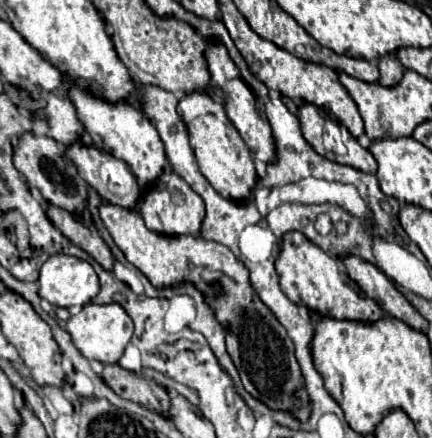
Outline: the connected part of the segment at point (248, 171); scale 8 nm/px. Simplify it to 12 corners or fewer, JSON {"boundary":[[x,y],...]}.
{"boundary":[[180,100],[200,172],[228,200],[250,200],[256,166],[224,106]]}

